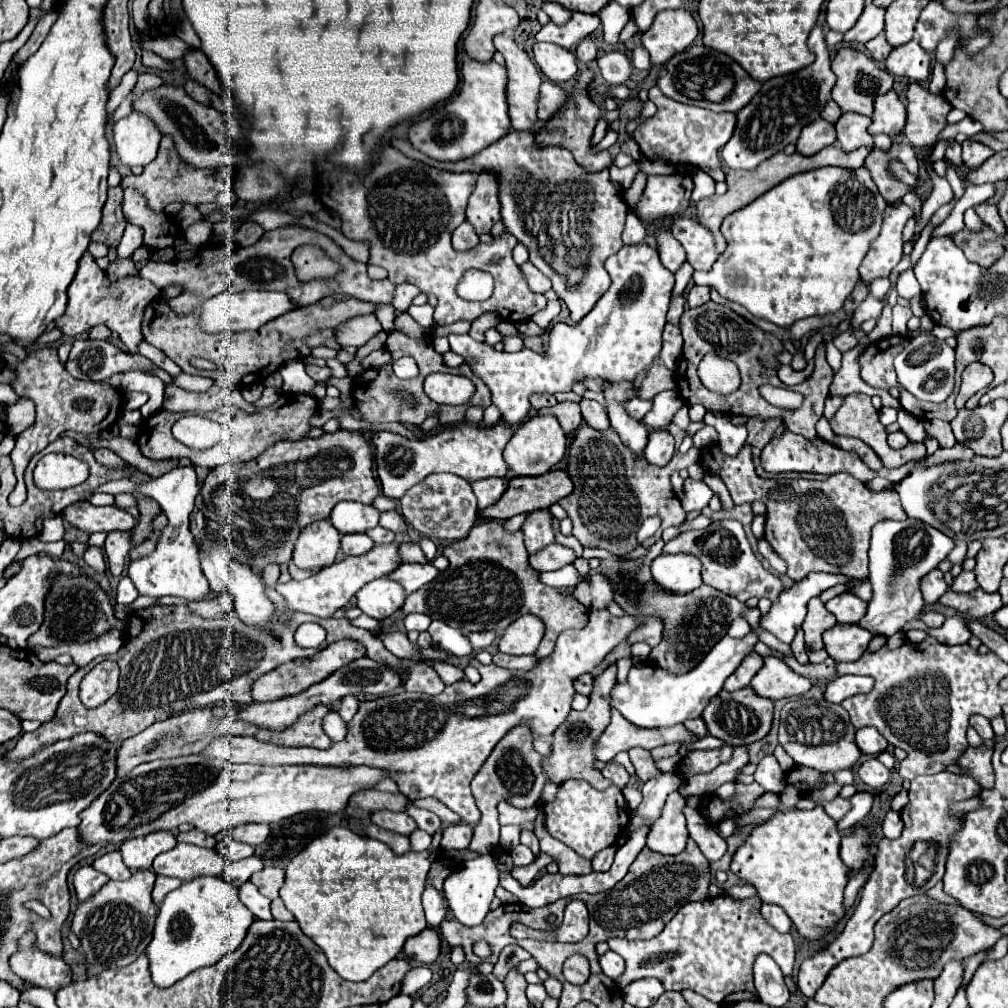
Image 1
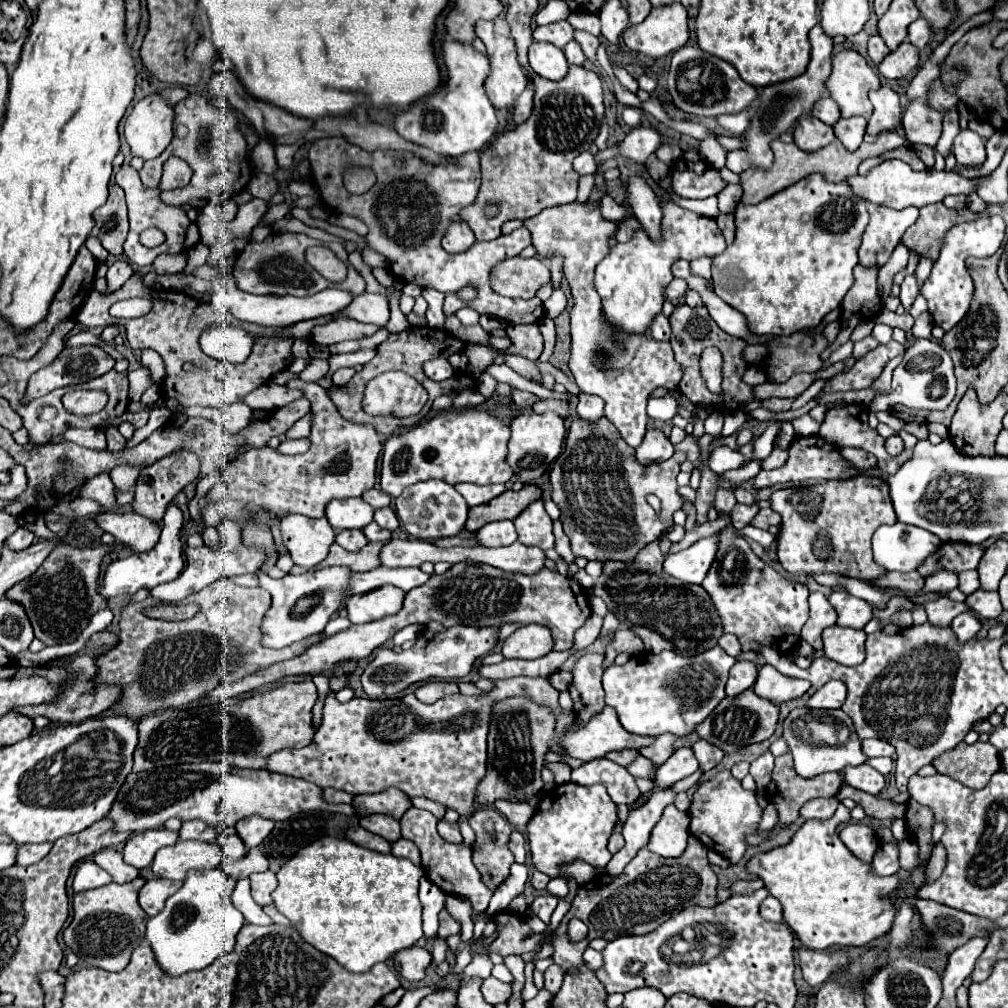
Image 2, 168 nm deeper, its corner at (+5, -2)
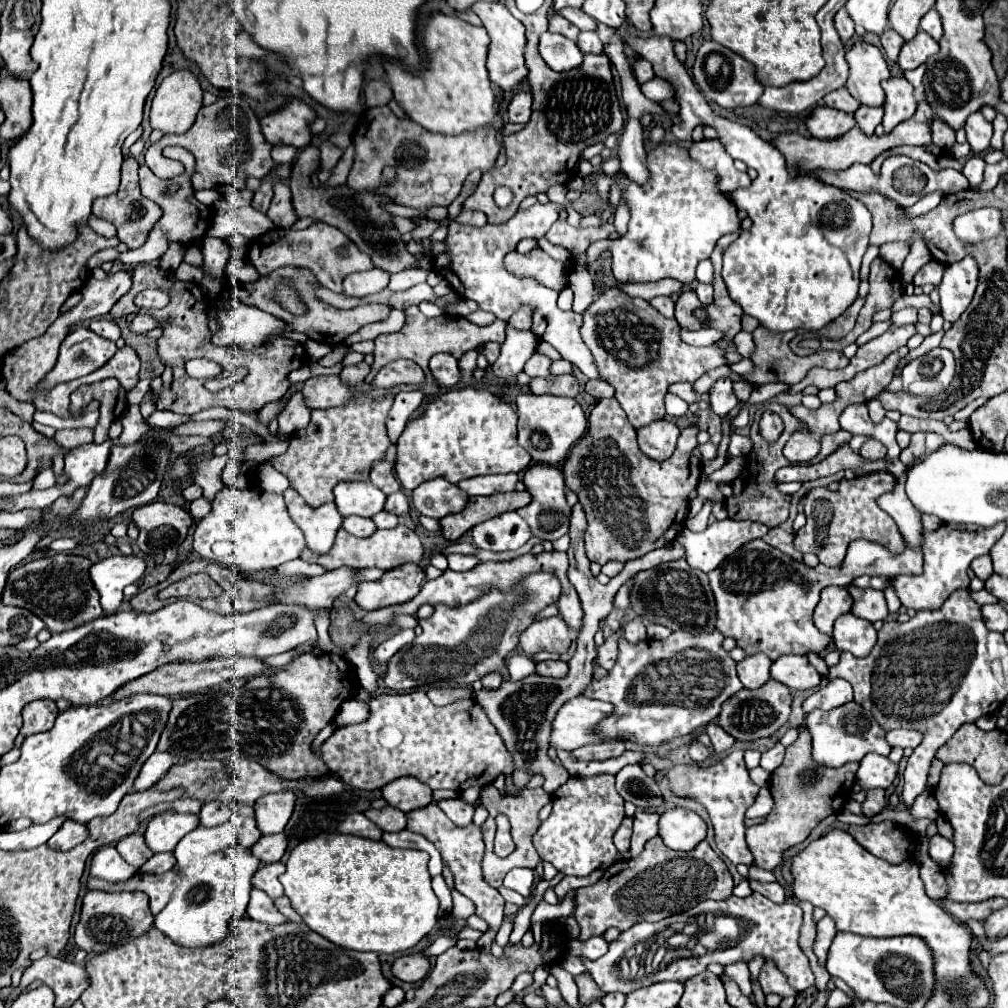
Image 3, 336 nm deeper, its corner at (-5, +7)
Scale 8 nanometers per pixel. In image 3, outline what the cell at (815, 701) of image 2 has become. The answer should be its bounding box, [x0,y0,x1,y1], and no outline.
[803,679,853,713]

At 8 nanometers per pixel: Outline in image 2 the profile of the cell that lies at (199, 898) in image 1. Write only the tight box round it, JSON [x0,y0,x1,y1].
[147,868,245,976]

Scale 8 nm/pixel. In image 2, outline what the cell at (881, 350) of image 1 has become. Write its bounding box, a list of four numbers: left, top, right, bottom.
[825,340,905,392]

